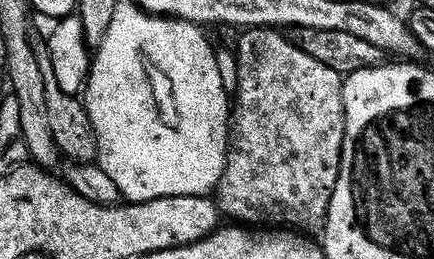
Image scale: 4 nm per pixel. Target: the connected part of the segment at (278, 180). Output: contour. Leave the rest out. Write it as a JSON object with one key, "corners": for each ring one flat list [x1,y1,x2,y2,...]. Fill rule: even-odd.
{"corners":[[249,44,245,52,236,53,238,88,231,100,229,153,215,189,215,203,233,219,230,221,245,226,276,226,317,234,324,229,331,194,339,178,345,133,343,76,310,54,288,51,277,52,273,44]]}

